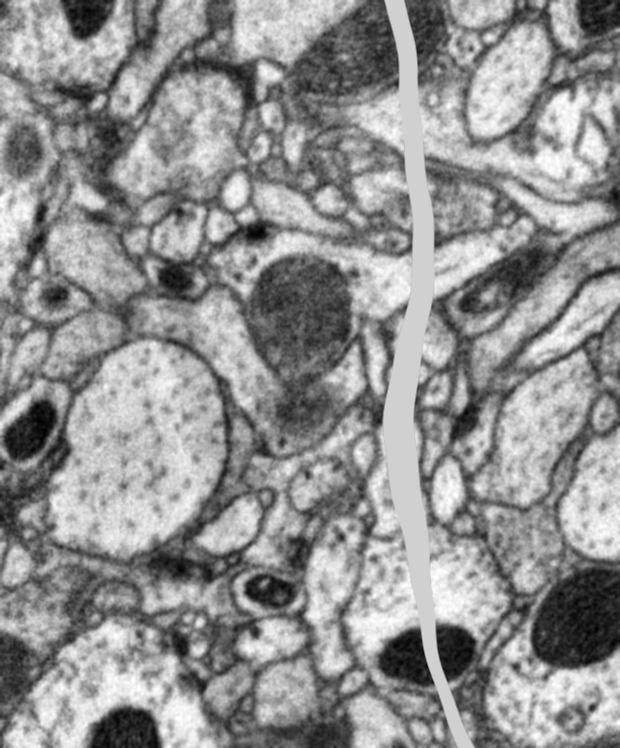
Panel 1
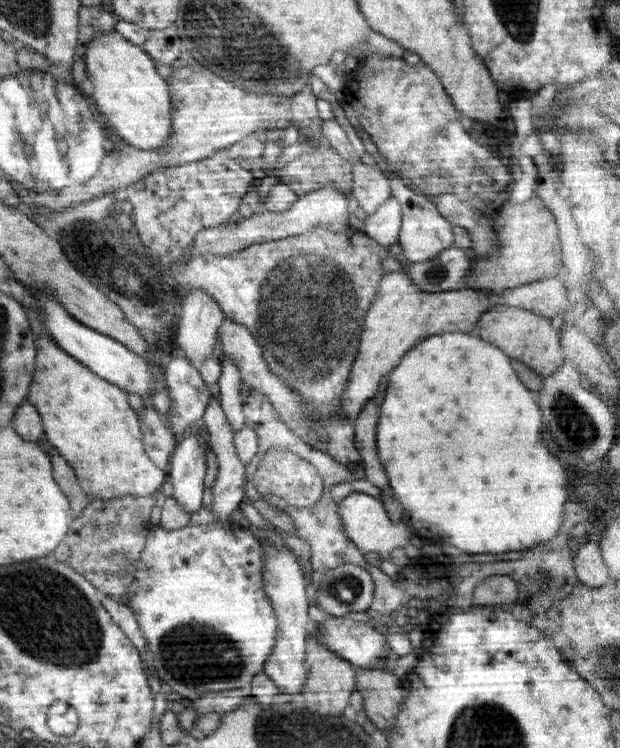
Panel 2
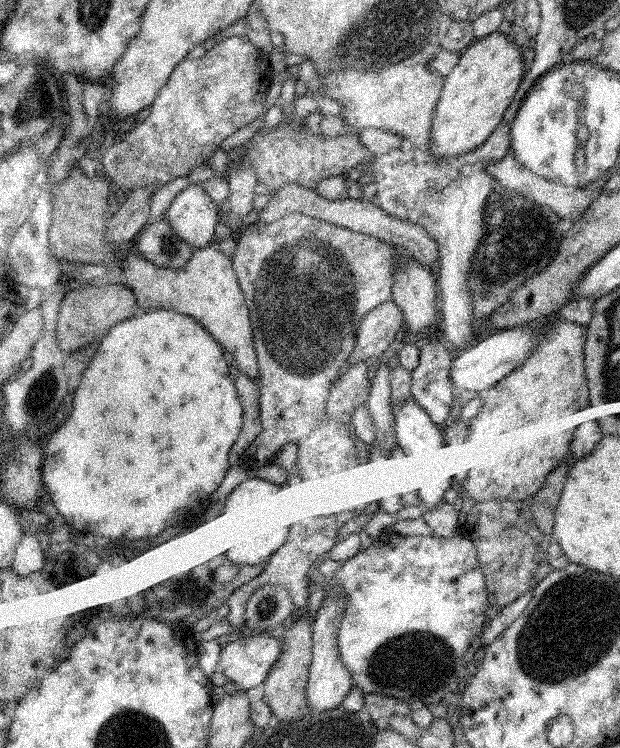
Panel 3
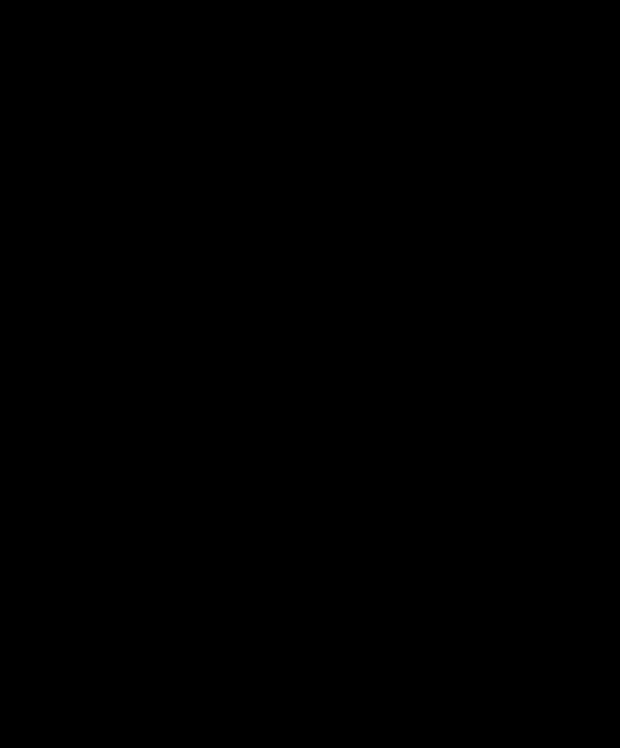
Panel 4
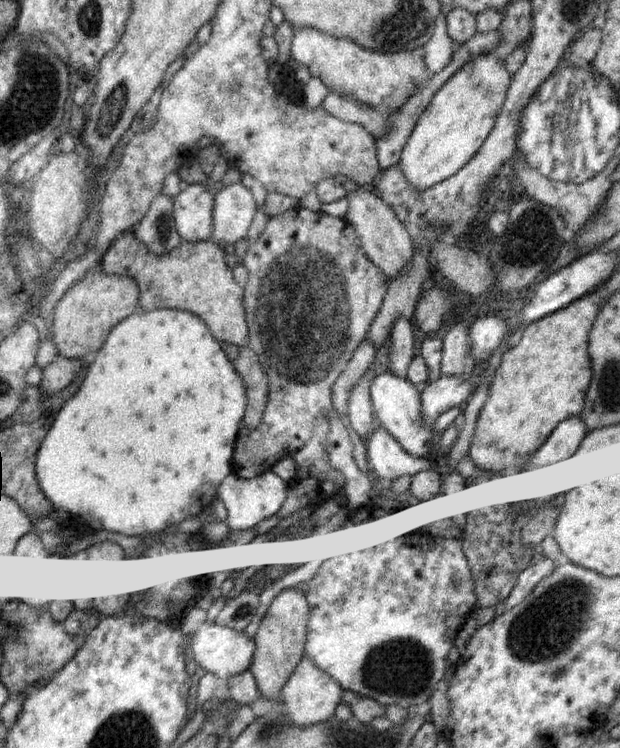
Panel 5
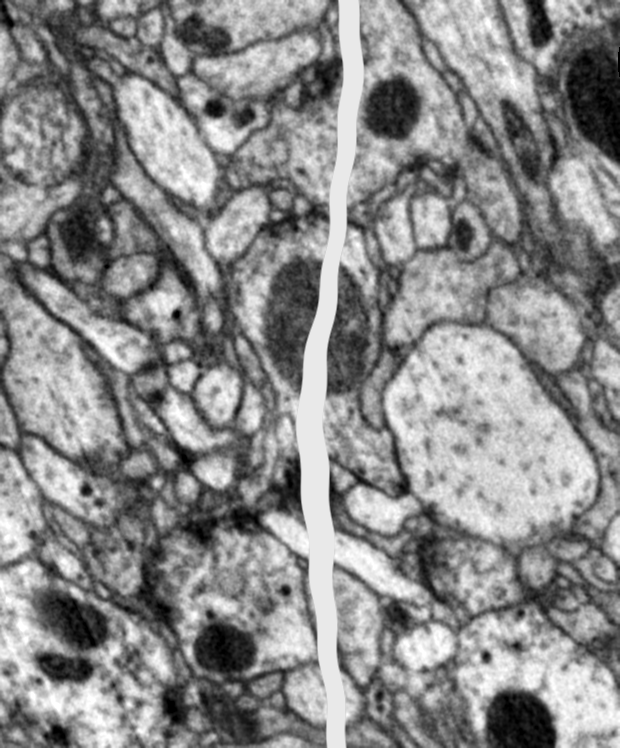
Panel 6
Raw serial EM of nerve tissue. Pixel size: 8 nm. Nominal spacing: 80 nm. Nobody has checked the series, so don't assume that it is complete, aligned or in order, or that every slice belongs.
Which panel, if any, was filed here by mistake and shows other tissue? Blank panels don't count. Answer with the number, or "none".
none

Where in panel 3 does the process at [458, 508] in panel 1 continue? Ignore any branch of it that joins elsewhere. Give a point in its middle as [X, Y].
[423, 442]

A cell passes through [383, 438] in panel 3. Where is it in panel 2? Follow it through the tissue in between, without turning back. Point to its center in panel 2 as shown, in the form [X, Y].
[229, 383]

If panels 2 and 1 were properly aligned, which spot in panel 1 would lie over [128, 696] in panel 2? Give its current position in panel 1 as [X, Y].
[501, 695]

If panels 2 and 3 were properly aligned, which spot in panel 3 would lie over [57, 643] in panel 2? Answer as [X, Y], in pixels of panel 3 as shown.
[566, 658]

